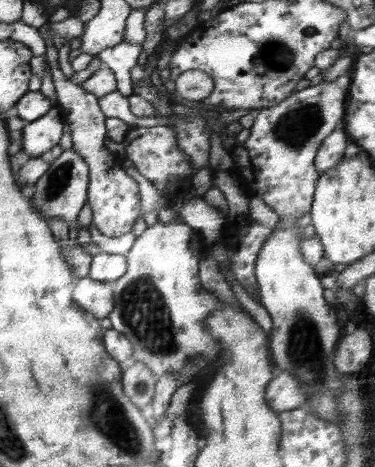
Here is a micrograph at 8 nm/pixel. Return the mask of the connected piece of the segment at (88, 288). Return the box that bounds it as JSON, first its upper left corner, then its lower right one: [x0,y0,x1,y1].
[74,275,115,319]

